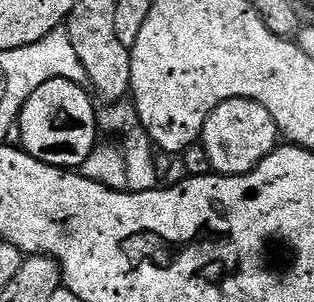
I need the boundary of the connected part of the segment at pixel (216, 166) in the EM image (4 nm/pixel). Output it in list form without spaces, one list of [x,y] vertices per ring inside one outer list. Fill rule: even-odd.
[[[248,98],[225,100],[205,120],[201,144],[209,152],[209,164],[217,174],[247,174],[280,145],[281,135],[273,116],[259,102]]]

